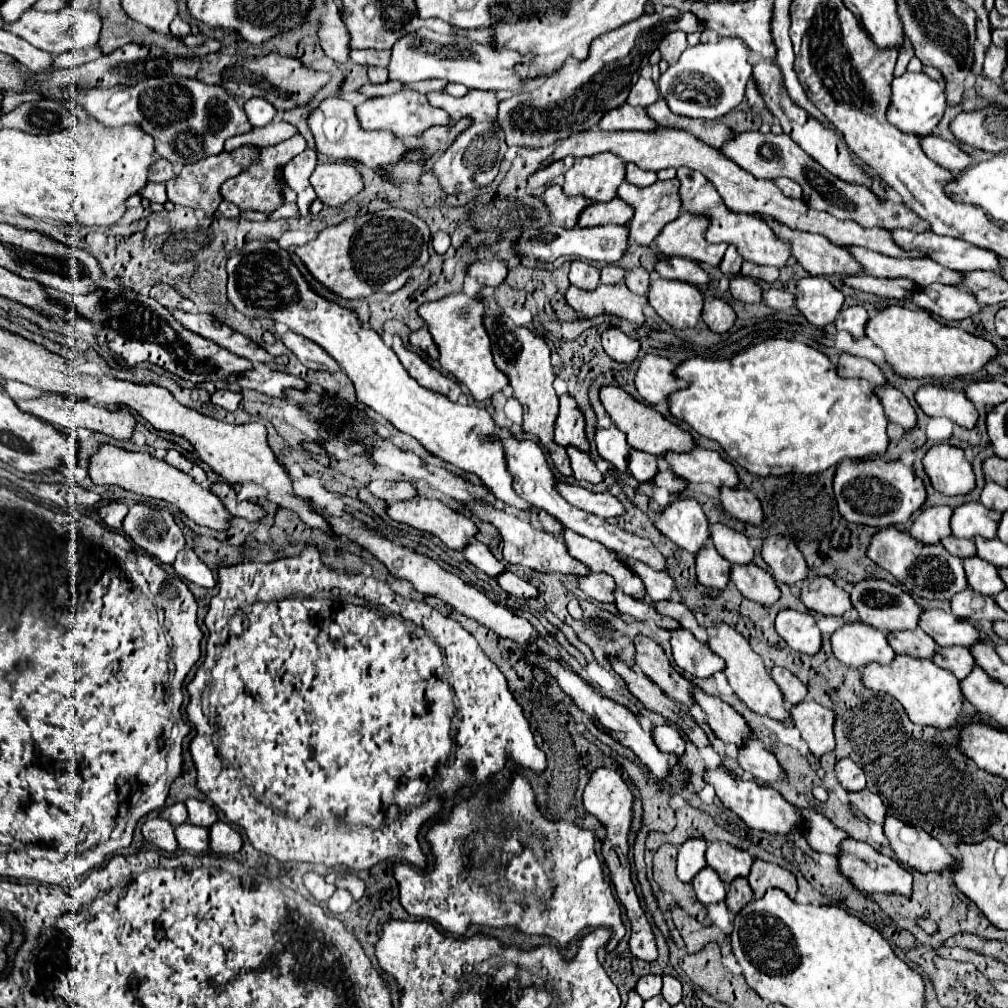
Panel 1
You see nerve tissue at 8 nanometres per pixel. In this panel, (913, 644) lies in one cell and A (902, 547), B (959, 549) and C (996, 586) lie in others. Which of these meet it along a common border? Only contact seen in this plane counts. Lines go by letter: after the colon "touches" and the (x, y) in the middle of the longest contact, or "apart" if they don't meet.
A: apart
B: apart
C: apart

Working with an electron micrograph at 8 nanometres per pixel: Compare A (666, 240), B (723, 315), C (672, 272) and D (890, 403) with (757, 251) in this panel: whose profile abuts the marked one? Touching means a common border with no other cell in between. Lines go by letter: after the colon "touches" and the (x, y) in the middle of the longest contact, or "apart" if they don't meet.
A: touches (705, 228)
B: apart
C: apart
D: apart

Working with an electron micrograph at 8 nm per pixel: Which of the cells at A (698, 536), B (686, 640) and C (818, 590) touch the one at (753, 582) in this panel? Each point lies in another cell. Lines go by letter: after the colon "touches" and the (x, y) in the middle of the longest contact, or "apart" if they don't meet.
A: apart
B: apart
C: apart

